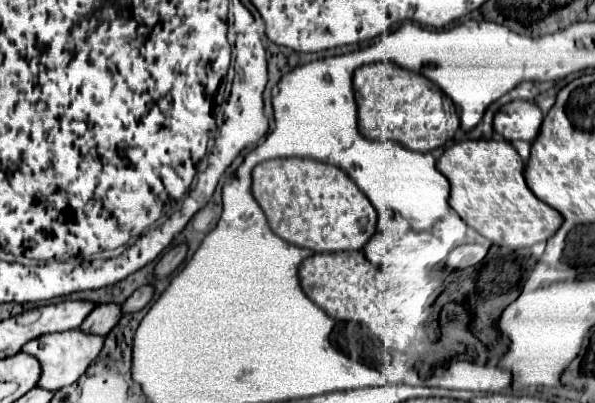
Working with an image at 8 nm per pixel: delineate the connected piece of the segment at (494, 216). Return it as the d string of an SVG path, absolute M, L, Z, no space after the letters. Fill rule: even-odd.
M463 140L443 152L437 168L451 182L451 208L481 236L509 250L529 248L549 240L563 216L541 202L525 182L525 162L507 140Z

